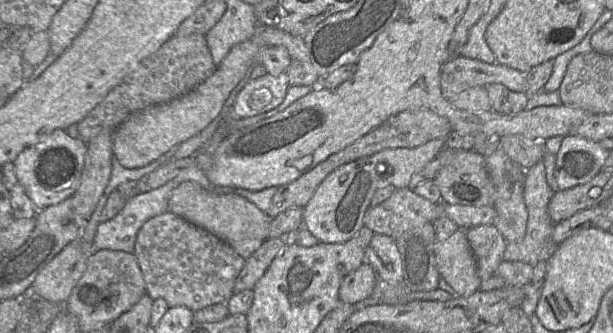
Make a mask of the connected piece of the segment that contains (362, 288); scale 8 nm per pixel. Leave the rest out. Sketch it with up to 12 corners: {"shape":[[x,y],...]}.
{"shape":[[364,262],[340,286],[342,303],[371,296],[379,278]]}

